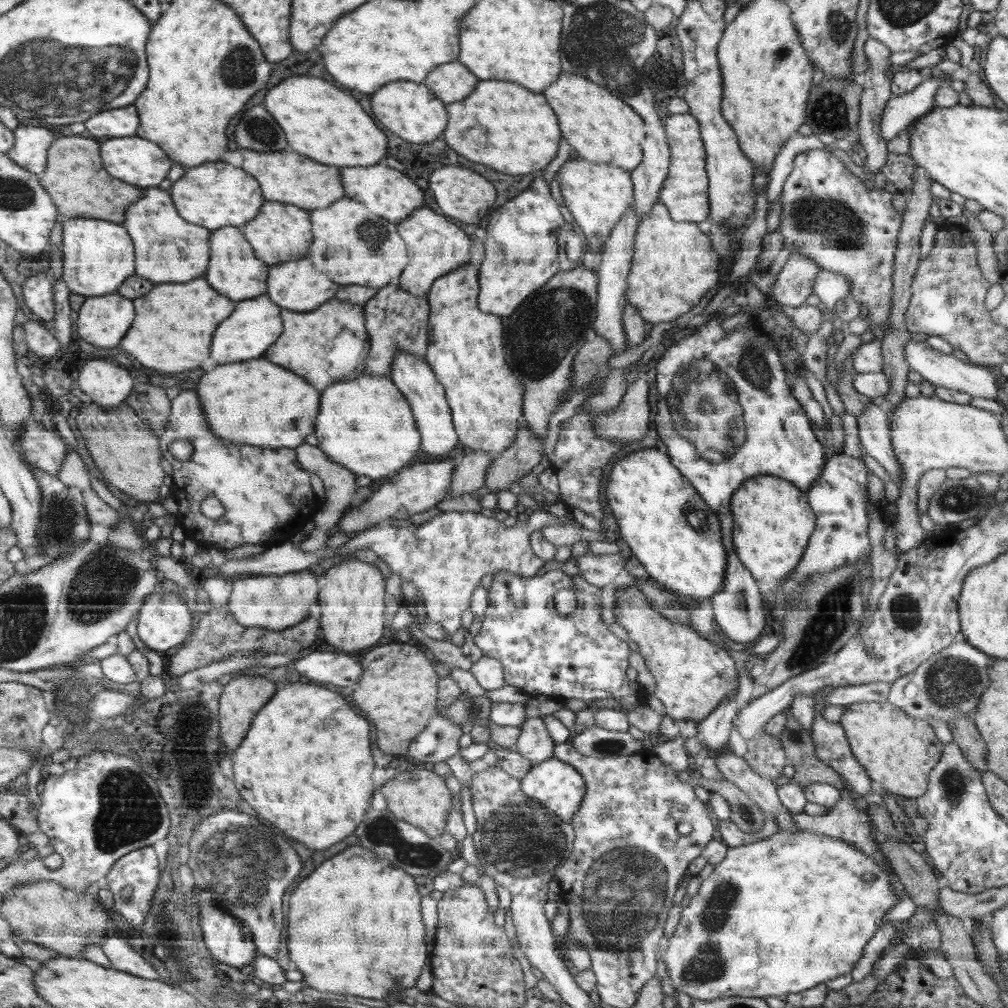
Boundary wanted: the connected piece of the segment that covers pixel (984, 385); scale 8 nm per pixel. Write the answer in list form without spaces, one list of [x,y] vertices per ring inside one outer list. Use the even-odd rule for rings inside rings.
[[[912,337],[904,347],[904,356],[909,368],[921,374],[928,382],[935,386],[966,392],[972,398],[984,398],[997,402],[1004,402],[1000,386],[996,386],[997,377],[990,372],[988,366],[966,363],[957,359],[953,354],[948,355],[932,349],[926,341],[916,341]]]

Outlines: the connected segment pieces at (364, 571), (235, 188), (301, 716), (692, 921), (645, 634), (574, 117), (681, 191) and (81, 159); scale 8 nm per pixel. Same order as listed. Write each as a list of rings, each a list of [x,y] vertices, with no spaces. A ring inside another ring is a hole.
[[[346,557],[342,564],[324,573],[324,588],[320,589],[319,601],[320,632],[331,649],[346,653],[370,650],[384,636],[384,577],[377,566]]]
[[[224,161],[203,164],[200,168],[190,168],[188,174],[176,182],[174,196],[176,206],[186,220],[204,225],[213,231],[232,225],[241,227],[259,215],[262,207],[262,193],[259,181],[246,174],[242,168],[236,168]]]
[[[290,683],[276,692],[276,700],[258,712],[248,740],[235,752],[236,784],[240,796],[254,806],[260,818],[270,820],[284,836],[298,840],[312,850],[326,850],[332,844],[344,840],[354,828],[363,822],[370,800],[370,774],[374,760],[370,752],[370,724],[360,718],[350,704],[336,692],[310,684]],[[326,720],[336,720],[334,728],[326,728]]]
[[[779,830],[770,837],[756,841],[754,843],[748,843],[738,847],[728,847],[725,858],[715,866],[714,871],[702,882],[698,893],[695,894],[691,899],[688,906],[683,908],[683,915],[679,920],[676,930],[670,938],[668,939],[668,949],[664,953],[663,959],[666,965],[666,972],[668,973],[668,978],[675,990],[675,994],[683,992],[688,994],[690,998],[697,998],[698,1000],[714,1000],[715,998],[728,998],[730,996],[742,996],[744,998],[766,998],[768,996],[776,996],[783,998],[785,995],[790,993],[807,991],[809,988],[814,988],[817,984],[822,984],[826,980],[832,980],[838,976],[842,976],[851,972],[855,964],[862,958],[862,953],[864,946],[867,942],[874,936],[874,933],[880,926],[884,924],[883,916],[887,914],[888,910],[891,910],[895,906],[897,898],[895,897],[895,889],[892,887],[892,874],[896,876],[895,872],[886,873],[884,871],[883,865],[880,865],[878,861],[867,854],[864,854],[859,848],[840,840],[839,838],[832,838],[827,834],[816,834],[815,832],[810,832],[809,830],[795,830],[795,832],[786,832],[785,830]]]
[[[636,586],[618,587],[616,591],[619,596],[614,611],[616,622],[628,632],[628,640],[638,644],[639,653],[656,681],[654,696],[664,704],[667,716],[678,721],[690,719],[699,722],[706,719],[727,696],[731,696],[733,692],[740,689],[740,684],[736,680],[734,660],[726,654],[725,650],[720,650],[712,642],[700,638],[696,631],[689,626],[676,623],[662,616],[648,604],[647,597]]]
[[[571,72],[561,74],[542,93],[558,116],[564,140],[581,158],[605,162],[628,171],[635,170],[643,162],[642,142],[646,138],[643,117],[620,97],[587,77]]]
[[[689,112],[677,115],[668,115],[663,123],[666,125],[667,140],[671,147],[671,166],[667,174],[667,180],[663,184],[659,194],[659,201],[667,205],[672,218],[680,222],[698,223],[702,222],[708,216],[708,195],[706,190],[708,188],[708,178],[706,178],[707,153],[706,146],[703,144],[702,128],[695,116]]]
[[[76,122],[69,124],[67,128],[75,135],[58,135],[54,146],[50,148],[48,168],[41,176],[42,184],[54,197],[64,219],[92,217],[124,224],[128,208],[136,202],[136,198],[142,200],[146,190],[114,178],[104,168],[100,140],[83,136],[87,129],[85,123]]]

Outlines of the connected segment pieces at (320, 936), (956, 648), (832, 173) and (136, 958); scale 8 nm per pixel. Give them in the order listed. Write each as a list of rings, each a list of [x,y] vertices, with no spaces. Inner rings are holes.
[[[350,846],[344,852],[336,854],[334,858],[326,860],[324,864],[320,864],[304,882],[300,882],[298,888],[292,892],[288,904],[290,904],[290,910],[287,910],[289,957],[292,967],[298,968],[302,972],[303,980],[308,987],[320,990],[320,992],[334,992],[334,994],[350,994],[350,996],[386,1000],[390,990],[412,988],[416,985],[416,980],[418,980],[418,976],[420,976],[420,972],[422,972],[422,968],[424,968],[424,964],[428,960],[426,944],[424,944],[424,924],[422,924],[422,916],[420,916],[420,894],[418,894],[418,888],[414,884],[414,878],[410,874],[406,874],[404,870],[390,864],[389,860],[376,858],[374,852],[364,850],[360,846]]]
[[[968,641],[952,642],[950,646],[932,655],[915,671],[896,679],[891,683],[887,701],[896,708],[920,720],[929,721],[931,718],[948,723],[955,718],[970,714],[977,708],[978,698],[992,684],[988,680],[989,664],[993,657],[971,645]]]
[[[804,150],[794,158],[792,172],[781,190],[781,222],[779,228],[783,236],[783,244],[789,254],[802,254],[818,264],[821,270],[836,272],[848,278],[850,296],[858,305],[866,305],[869,313],[866,319],[858,316],[856,320],[846,324],[846,333],[863,335],[870,332],[870,326],[888,328],[890,307],[892,305],[892,275],[894,274],[895,254],[897,252],[897,236],[903,216],[892,206],[892,194],[878,187],[868,188],[850,169],[838,162],[836,155],[828,154],[828,150]]]
[[[110,934],[102,944],[106,954],[113,962],[113,968],[124,972],[131,972],[136,976],[144,977],[148,980],[164,979],[160,978],[158,970],[154,964],[150,964],[150,958],[142,956],[129,941],[128,937]]]

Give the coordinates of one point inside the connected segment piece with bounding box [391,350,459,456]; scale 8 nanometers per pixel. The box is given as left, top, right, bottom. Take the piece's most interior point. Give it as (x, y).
(413, 376)

